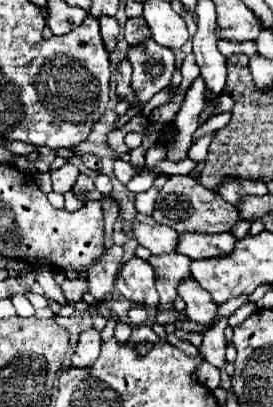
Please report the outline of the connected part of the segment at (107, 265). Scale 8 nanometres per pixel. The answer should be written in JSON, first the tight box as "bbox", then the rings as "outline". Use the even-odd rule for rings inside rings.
{"bbox":[87,246,125,298],"outline":[[[113,246],[113,248],[105,250],[103,260],[99,260],[95,266],[91,266],[91,270],[87,272],[87,282],[89,282],[89,294],[93,298],[105,298],[105,294],[113,292],[115,274],[119,270],[123,254],[125,254],[125,250],[121,246]]]}

